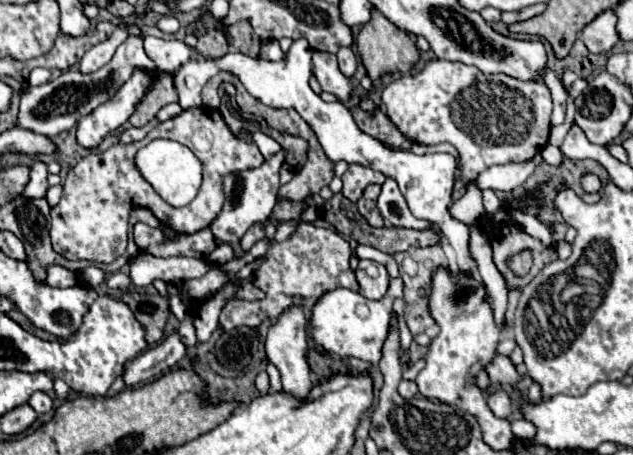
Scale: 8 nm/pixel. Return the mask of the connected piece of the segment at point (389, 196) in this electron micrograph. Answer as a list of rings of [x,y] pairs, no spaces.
[[[390,178],[382,184],[382,192],[378,196],[378,208],[384,216],[384,220],[390,222],[392,226],[414,228],[414,230],[438,230],[436,224],[432,224],[428,220],[418,220],[412,216],[398,184]]]

